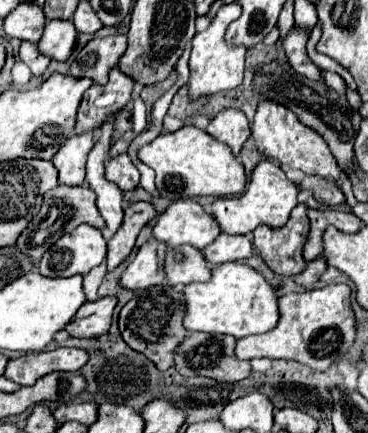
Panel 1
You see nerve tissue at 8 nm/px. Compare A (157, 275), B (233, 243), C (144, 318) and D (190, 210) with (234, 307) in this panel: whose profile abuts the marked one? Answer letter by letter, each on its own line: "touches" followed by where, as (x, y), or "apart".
A: apart
B: touches (227, 262)
C: touches (184, 312)
D: apart

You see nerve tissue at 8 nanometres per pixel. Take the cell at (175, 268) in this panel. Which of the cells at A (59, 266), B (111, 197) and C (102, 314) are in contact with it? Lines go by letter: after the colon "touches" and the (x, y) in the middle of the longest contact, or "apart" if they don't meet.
A: apart
B: apart
C: apart

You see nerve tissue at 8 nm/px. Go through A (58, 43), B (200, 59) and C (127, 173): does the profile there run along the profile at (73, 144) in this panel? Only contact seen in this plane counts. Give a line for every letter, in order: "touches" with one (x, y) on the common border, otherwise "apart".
A: apart
B: apart
C: apart

